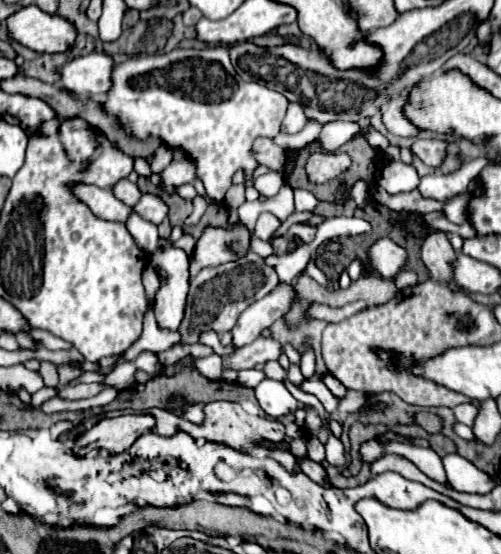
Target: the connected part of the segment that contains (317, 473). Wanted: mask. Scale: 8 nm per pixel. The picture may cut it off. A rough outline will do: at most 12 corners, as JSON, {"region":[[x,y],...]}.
{"region":[[306,459],[300,471],[316,483],[328,483],[328,473],[320,463]]}

